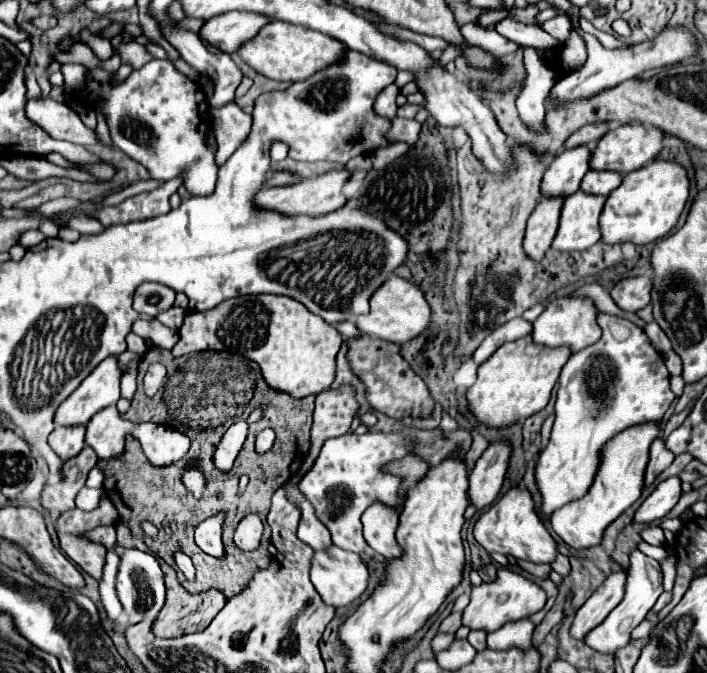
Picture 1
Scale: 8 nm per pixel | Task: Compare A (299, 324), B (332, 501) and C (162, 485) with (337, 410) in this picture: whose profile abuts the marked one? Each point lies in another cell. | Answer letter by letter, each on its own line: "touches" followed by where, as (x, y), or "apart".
A: touches (324, 390)
B: touches (318, 454)
C: touches (298, 470)

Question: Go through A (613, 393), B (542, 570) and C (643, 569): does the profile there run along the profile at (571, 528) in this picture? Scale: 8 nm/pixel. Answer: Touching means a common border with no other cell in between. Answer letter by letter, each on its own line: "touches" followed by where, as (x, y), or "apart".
A: touches (599, 461)
B: apart
C: apart

